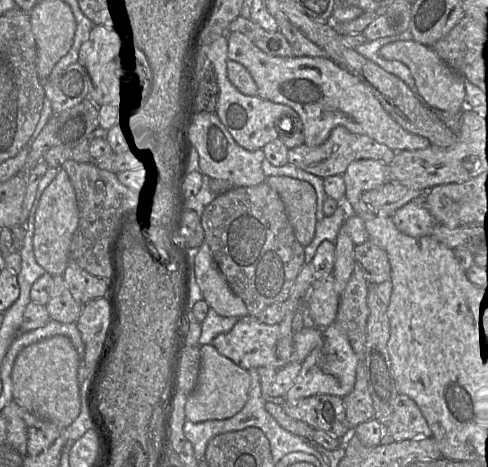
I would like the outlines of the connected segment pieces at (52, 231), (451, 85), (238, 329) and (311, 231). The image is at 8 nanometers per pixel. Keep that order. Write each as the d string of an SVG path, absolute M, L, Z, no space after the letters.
M62 168L42 193L35 215L33 251L37 263L51 275L63 275L69 265L69 251L78 227L78 206L75 189Z
M414 40L396 41L384 45L379 55L386 60L397 60L410 71L416 87L416 95L425 105L434 111L460 113L465 99L464 79L462 74L451 69L429 46Z
M248 314L239 318L230 331L217 335L212 345L246 370L262 366L280 369L284 366L276 354L279 336L279 324L268 325Z
M269 176L265 182L279 194L297 240L307 246L314 237L317 222L313 186L288 176Z

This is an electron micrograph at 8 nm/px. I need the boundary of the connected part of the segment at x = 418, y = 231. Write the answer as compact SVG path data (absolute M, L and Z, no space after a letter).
M421 195L397 209L392 220L399 231L411 237L431 235L437 225Z

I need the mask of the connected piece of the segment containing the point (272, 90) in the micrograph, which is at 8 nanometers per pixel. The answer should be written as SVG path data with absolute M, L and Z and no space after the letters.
M233 31L228 35L228 58L242 64L248 70L257 84L259 97L287 105L298 113L303 124L305 144L308 146L322 145L337 126L344 126L353 133L366 135L376 142L386 145L394 152L424 149L430 146L427 138L410 133L397 124L383 109L367 84L340 67L329 57L271 56L259 49L243 33Z

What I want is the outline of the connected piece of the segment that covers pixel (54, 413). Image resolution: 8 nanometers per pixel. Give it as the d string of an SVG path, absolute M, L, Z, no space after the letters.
M56 335L27 346L18 354L12 370L13 400L40 419L68 427L81 410L79 364L80 356L65 336Z

